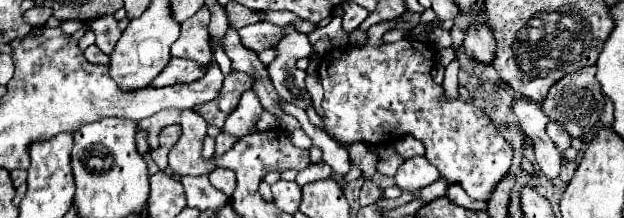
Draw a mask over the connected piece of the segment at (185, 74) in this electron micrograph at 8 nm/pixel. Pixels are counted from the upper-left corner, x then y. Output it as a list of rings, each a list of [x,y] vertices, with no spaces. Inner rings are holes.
[[[172,58],[168,66],[158,74],[158,78],[152,82],[152,86],[162,88],[162,86],[174,86],[182,82],[194,82],[200,80],[206,74],[208,68],[200,68],[194,60],[184,60],[184,58]]]

